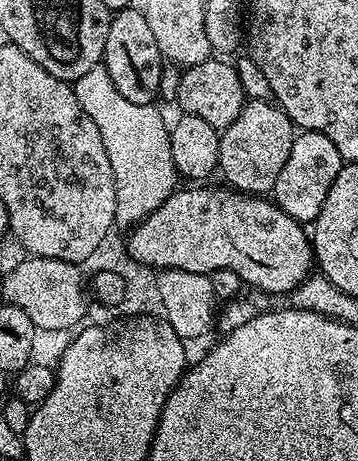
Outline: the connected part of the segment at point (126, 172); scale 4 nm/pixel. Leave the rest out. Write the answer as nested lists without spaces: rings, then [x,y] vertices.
[[[98,64],[84,73],[84,76],[73,82],[73,89],[81,108],[88,114],[100,130],[100,139],[107,150],[109,164],[112,166],[113,184],[116,185],[116,217],[115,224],[125,229],[133,228],[142,222],[167,200],[177,188],[178,174],[175,162],[172,161],[171,139],[169,124],[165,123],[157,106],[133,105],[121,96],[120,91],[113,85],[105,64]]]

